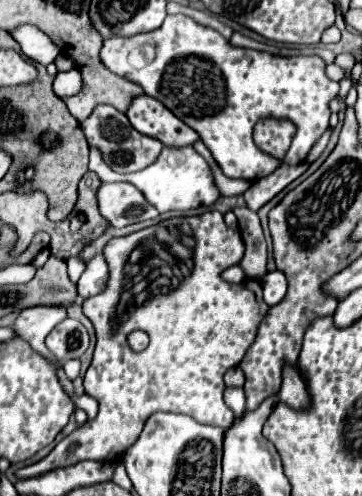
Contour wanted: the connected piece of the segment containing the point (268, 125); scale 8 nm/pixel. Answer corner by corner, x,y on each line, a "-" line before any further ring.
267,119
267,121
259,121
255,125
253,141
263,153
269,153
275,159
283,159
291,145
293,133
295,133
295,129
289,121

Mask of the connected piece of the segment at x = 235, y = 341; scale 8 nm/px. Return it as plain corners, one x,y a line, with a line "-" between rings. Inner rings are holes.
207,211
195,217
171,217
143,231
111,239
105,245
103,255
109,265
109,281
101,293
83,301
83,313
89,317
97,333
93,363
85,373
83,387
87,395
97,399
99,415
95,421
81,425
57,443
45,459
19,469
17,477
21,479
37,477
85,459
115,463
137,441
149,415
157,411
183,413
199,423
223,429
235,421
233,411
229,411
223,403
223,375
227,369
241,363
253,343
261,317
265,317
269,309
261,297
259,281
245,279
231,285
221,279
221,273
227,267
237,265
245,255
241,233
237,229
229,229
219,211
-
135,329
141,329
151,337
149,347
141,353
135,353
127,345
127,335

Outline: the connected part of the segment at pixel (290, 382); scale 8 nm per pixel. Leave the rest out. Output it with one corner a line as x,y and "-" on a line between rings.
291,363
283,365
283,383
279,389
279,401
285,401
295,409
303,409
309,405
305,381
301,379
301,373

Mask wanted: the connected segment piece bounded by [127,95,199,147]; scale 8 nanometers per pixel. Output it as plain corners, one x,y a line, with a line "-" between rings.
149,95
135,97
127,109
127,117
139,133
155,137
167,147
185,147
199,139
191,127
177,119
165,105
161,105
161,101

